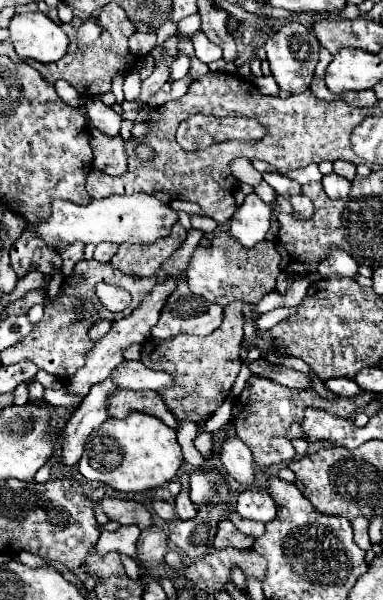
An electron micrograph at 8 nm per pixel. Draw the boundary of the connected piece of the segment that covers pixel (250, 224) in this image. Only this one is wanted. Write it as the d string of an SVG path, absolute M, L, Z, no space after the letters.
M255 193L245 197L245 203L235 211L229 223L229 231L245 245L253 247L265 239L271 227L271 205L261 201Z

